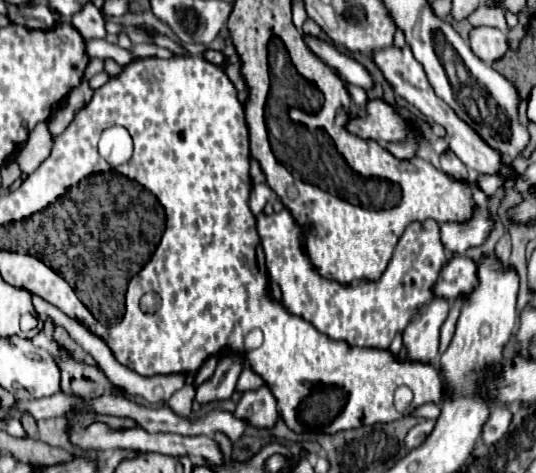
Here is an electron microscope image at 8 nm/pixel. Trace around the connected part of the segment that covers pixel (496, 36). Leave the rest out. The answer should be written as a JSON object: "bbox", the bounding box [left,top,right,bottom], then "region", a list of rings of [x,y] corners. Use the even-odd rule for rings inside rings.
{"bbox":[471,28,509,64],"region":[[[473,28],[471,32],[471,50],[487,64],[493,64],[505,56],[509,50],[507,36],[497,28]]]}

